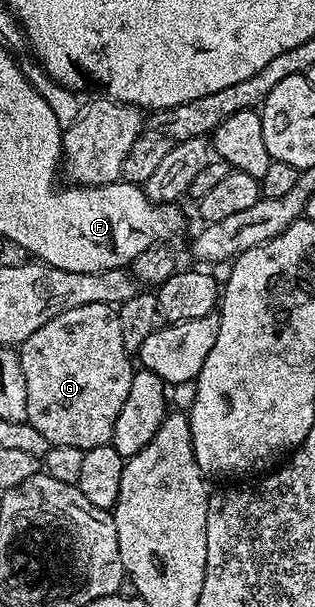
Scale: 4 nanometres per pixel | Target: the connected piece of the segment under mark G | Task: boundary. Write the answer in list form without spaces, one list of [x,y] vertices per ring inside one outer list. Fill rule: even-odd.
[[[111,305],[76,306],[76,310],[56,314],[56,318],[44,322],[36,334],[20,345],[18,357],[24,370],[24,382],[28,382],[26,423],[36,426],[51,446],[76,446],[87,452],[110,443],[112,430],[116,430],[116,418],[120,418],[120,409],[128,399],[136,371],[131,353],[124,346],[124,334],[120,334],[120,318]]]

